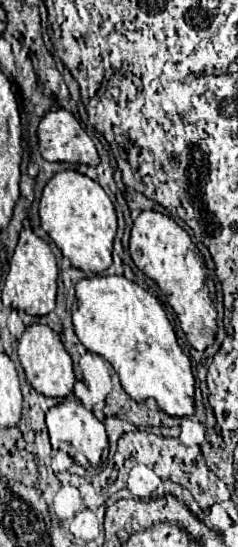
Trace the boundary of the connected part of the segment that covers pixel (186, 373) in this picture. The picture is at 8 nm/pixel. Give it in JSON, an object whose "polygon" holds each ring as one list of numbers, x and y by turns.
{"polygon":[[88,276,76,284,72,320,80,342,112,364,130,398,136,402,154,398,158,410,174,418,194,414,192,364,178,346,174,328,158,298,124,276]]}

